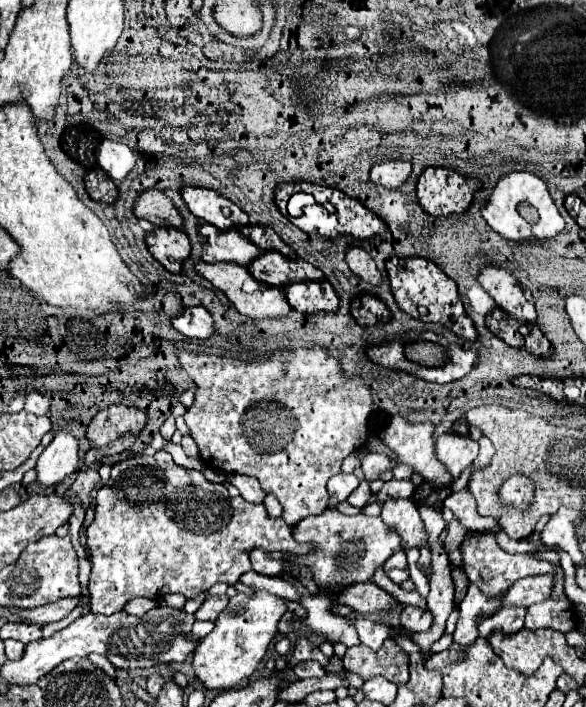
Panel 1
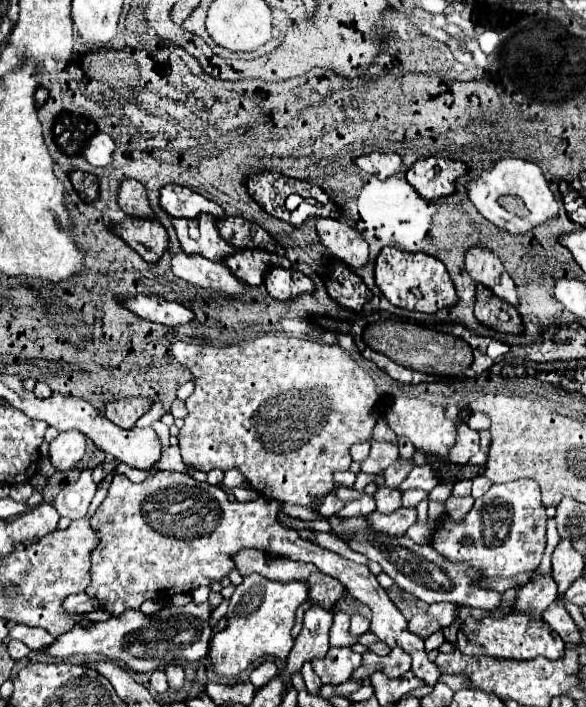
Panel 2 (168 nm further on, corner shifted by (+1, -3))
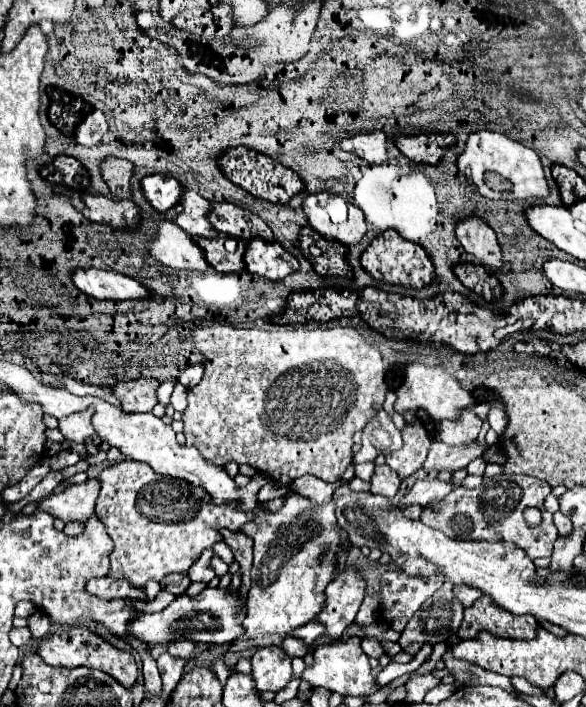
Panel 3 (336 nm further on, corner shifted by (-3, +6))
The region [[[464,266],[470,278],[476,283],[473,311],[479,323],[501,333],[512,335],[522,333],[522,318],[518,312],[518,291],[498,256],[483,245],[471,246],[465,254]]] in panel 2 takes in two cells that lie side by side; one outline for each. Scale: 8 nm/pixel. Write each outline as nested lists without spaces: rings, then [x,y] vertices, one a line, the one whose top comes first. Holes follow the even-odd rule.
[[[471,246],[465,254],[464,266],[476,285],[486,286],[508,304],[518,307],[518,291],[505,267],[489,248]]]
[[[476,285],[474,315],[480,324],[501,333],[522,333],[523,324],[518,307],[497,297],[492,290]]]

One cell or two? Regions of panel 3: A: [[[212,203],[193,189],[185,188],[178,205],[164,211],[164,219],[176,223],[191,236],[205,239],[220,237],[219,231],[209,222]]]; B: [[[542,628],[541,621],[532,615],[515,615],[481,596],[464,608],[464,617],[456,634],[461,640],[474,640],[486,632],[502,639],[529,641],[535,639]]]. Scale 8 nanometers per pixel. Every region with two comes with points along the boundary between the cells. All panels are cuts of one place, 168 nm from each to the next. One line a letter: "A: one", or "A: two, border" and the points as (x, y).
A: one
B: one

